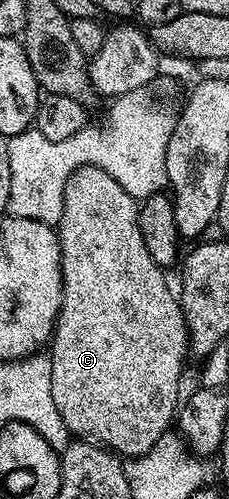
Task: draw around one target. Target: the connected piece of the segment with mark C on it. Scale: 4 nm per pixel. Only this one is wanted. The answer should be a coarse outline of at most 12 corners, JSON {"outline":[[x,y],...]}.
{"outline":[[69,177],[53,405],[120,457],[172,426],[189,359],[139,203]]}

